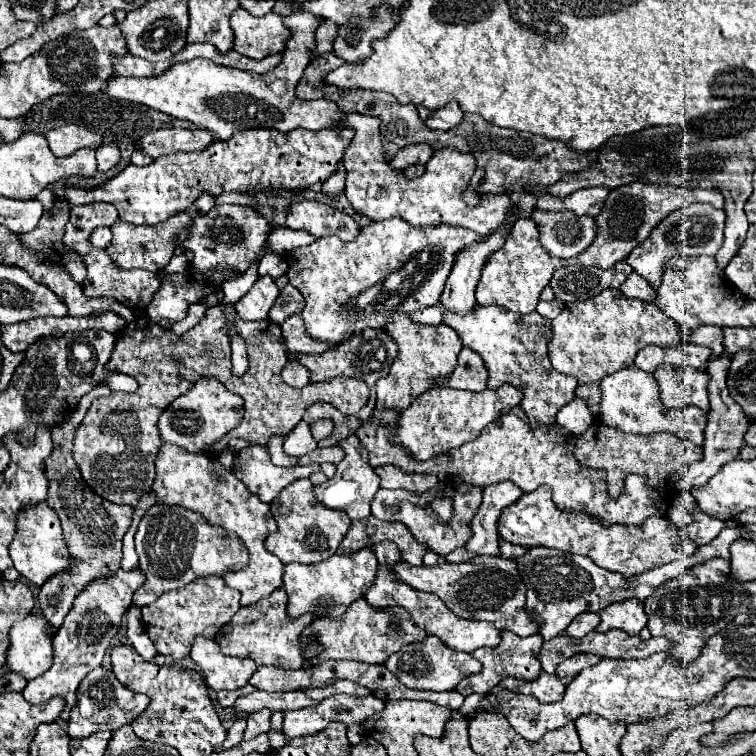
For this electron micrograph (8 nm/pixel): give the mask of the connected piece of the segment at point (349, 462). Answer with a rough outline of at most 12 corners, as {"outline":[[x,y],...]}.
{"outline":[[356,435],[340,441],[346,457],[314,495],[350,519],[370,517],[380,477]]}

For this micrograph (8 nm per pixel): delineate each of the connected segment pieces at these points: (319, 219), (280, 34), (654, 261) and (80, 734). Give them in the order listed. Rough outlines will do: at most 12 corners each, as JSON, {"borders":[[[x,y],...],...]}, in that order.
{"borders":[[[320,203],[290,207],[286,227],[352,241],[352,215]],[[276,13],[230,15],[232,49],[256,61],[280,53],[288,31]],[[670,213],[630,255],[654,289],[674,255],[716,255],[726,213]],[[110,669],[88,673],[70,713],[72,739],[130,725],[150,703]]]}

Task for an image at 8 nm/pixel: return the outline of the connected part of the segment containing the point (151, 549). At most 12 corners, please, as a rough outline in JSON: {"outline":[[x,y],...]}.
{"outline":[[156,503],[136,551],[140,607],[198,577],[242,569],[240,539],[198,513]]}

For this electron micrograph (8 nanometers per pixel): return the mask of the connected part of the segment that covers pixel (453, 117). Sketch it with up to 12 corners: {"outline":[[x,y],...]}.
{"outline":[[456,101],[432,111],[426,119],[430,129],[448,131],[462,121]]}

